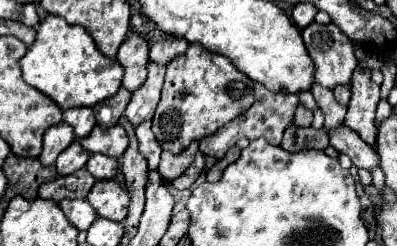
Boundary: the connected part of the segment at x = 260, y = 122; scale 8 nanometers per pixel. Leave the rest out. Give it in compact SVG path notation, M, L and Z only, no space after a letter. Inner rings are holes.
M255 84L255 102L251 104L249 110L245 110L243 114L239 114L235 120L231 120L229 124L225 124L223 128L219 128L215 134L205 136L201 140L201 152L207 156L213 156L215 160L221 160L225 156L225 152L237 144L237 140L241 138L249 138L249 140L257 140L257 138L265 138L269 144L279 146L283 140L283 132L293 124L293 114L295 108L299 104L299 98L295 94L287 94L287 92L269 92L263 84Z

